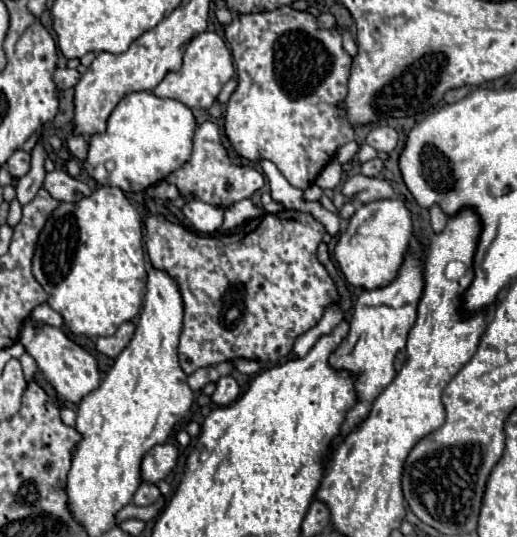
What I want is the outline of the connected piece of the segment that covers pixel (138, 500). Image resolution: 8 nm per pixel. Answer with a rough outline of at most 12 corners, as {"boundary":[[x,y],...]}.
{"boundary":[[143,481],[133,503],[151,505],[161,497],[155,483]]}

